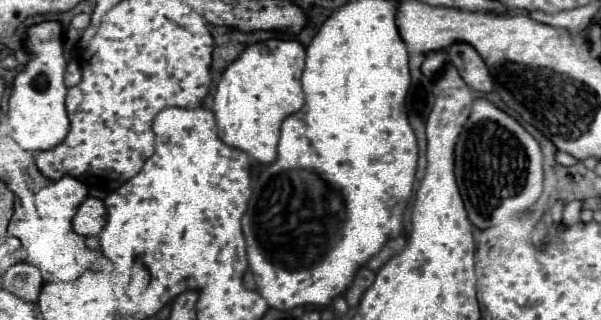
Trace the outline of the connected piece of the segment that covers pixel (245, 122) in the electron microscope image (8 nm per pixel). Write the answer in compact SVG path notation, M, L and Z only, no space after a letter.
M263 40L247 46L221 74L213 112L219 138L251 154L257 162L273 162L277 156L281 122L303 106L301 74L305 68L305 48L297 40Z

